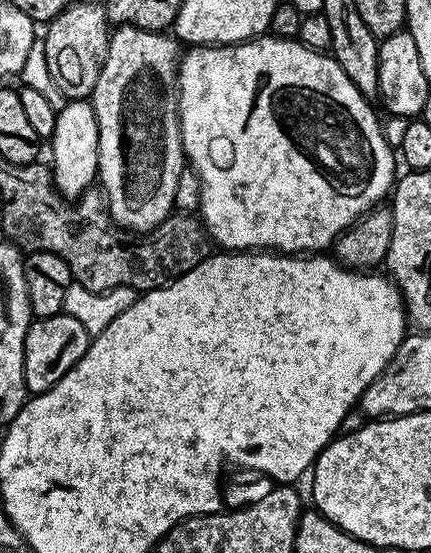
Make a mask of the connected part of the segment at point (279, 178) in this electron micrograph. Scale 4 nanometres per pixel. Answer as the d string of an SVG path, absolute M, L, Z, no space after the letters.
M263 35L253 37L250 41L241 41L238 45L195 45L187 48L181 54L178 63L178 118L182 124L182 151L185 160L188 162L189 168L198 172L198 178L202 184L202 208L200 210L200 220L206 226L206 232L210 234L213 244L222 251L277 251L283 255L314 255L319 251L326 251L334 244L334 240L341 235L349 226L353 225L358 218L363 217L369 209L375 208L379 203L387 200L388 194L391 192L392 186L396 181L396 172L394 173L394 157L396 161L395 150L386 142L383 122L378 121L378 117L374 114L374 109L369 100L363 97L362 92L356 87L356 83L352 83L352 79L348 79L348 75L344 75L344 67L340 67L340 63L329 52L321 49L313 49L307 45L303 45L297 39L288 39L284 37L276 37L273 35Z

